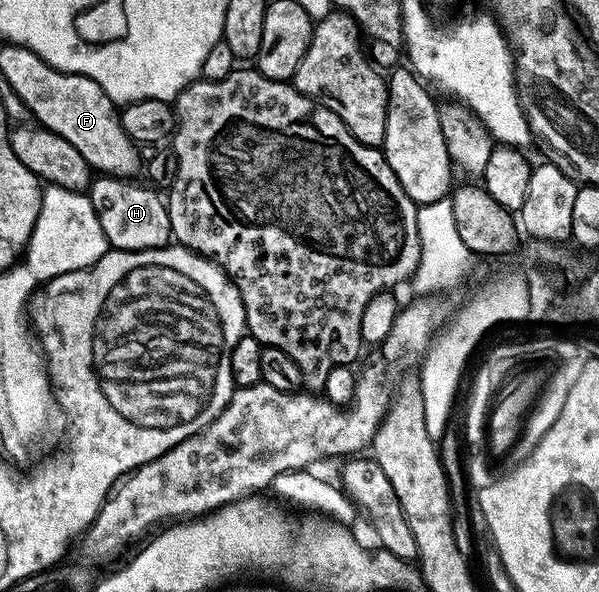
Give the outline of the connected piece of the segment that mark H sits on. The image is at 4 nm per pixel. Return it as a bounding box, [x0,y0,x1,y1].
[91,174,172,250]

